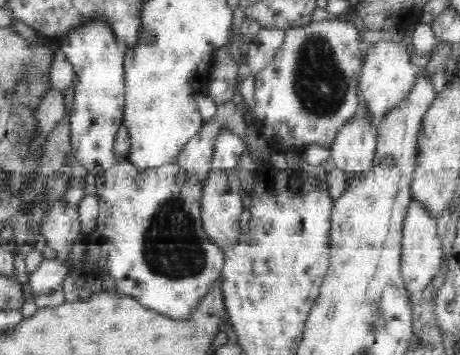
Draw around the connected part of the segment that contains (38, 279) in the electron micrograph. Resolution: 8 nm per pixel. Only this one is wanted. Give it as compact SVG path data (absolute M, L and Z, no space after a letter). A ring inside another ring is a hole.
M58 258L55 260L43 260L35 272L29 275L29 288L35 295L51 293L60 288L71 270Z

